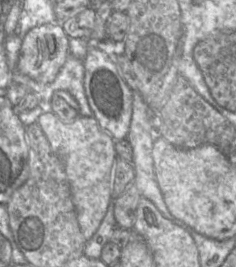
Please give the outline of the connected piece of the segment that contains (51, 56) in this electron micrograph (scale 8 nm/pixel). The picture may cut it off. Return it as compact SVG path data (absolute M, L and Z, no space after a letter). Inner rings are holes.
M58 22L30 29L22 40L18 71L41 84L52 82L66 62L69 40Z

